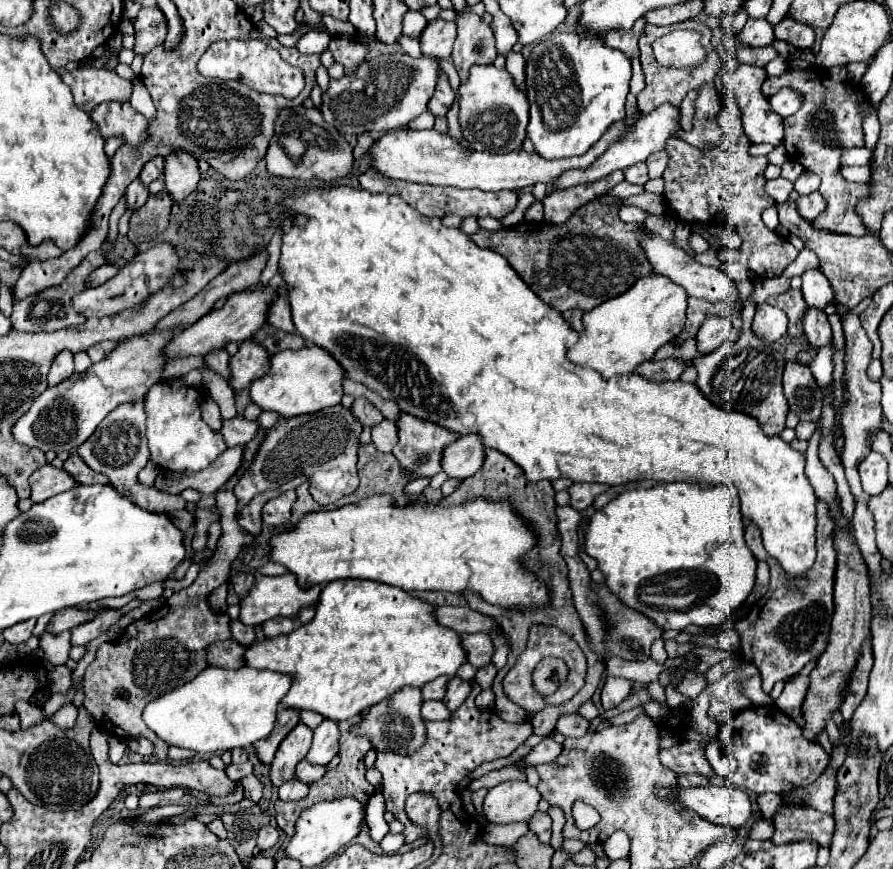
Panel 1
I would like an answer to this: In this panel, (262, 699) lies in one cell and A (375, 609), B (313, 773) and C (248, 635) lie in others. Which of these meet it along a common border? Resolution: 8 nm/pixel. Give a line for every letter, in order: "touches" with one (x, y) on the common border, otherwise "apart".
A: touches (278, 672)
B: apart
C: apart

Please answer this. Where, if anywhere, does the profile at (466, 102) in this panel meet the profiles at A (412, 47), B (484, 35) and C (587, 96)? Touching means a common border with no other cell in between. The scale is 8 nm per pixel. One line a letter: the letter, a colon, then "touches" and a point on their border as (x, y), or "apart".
A: apart
B: touches (473, 66)
C: touches (528, 114)

